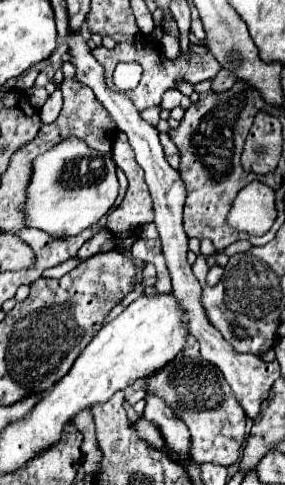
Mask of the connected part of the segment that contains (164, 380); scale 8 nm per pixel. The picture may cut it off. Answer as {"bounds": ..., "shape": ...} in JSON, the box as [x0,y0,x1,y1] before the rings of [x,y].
{"bounds":[145,354,247,466],"shape":[[[179,354],[173,362],[169,362],[169,366],[163,366],[161,370],[157,370],[157,374],[145,378],[145,390],[147,394],[157,394],[159,398],[163,398],[167,406],[173,404],[173,412],[177,414],[177,418],[187,424],[193,442],[191,458],[195,462],[231,466],[239,460],[247,418],[237,398],[233,398],[229,384],[225,382],[225,378],[221,378],[217,366],[201,358],[187,358],[185,354]]]}

